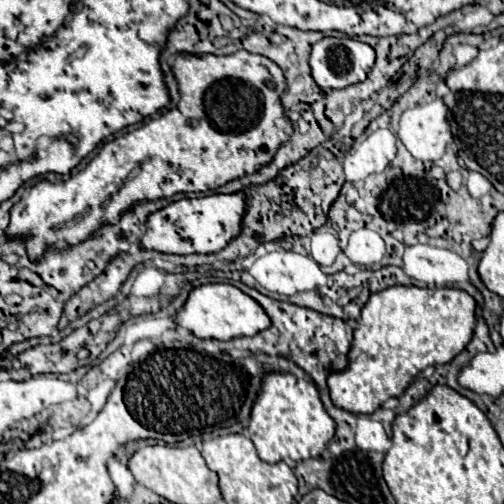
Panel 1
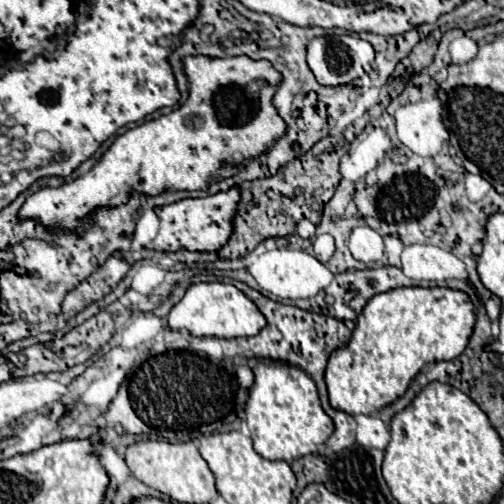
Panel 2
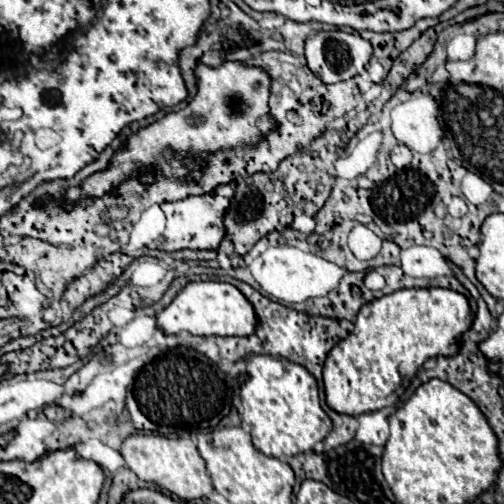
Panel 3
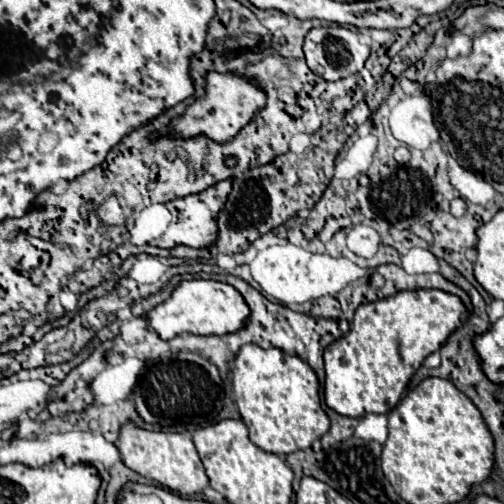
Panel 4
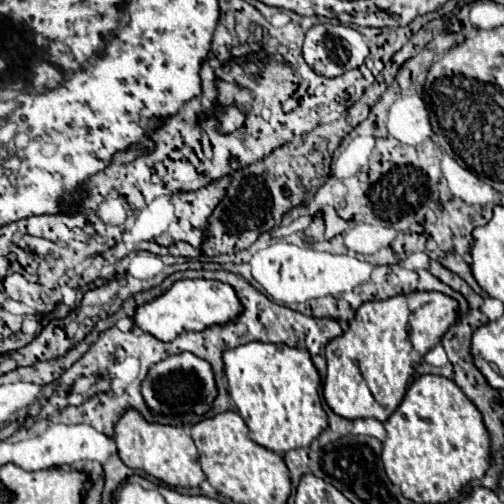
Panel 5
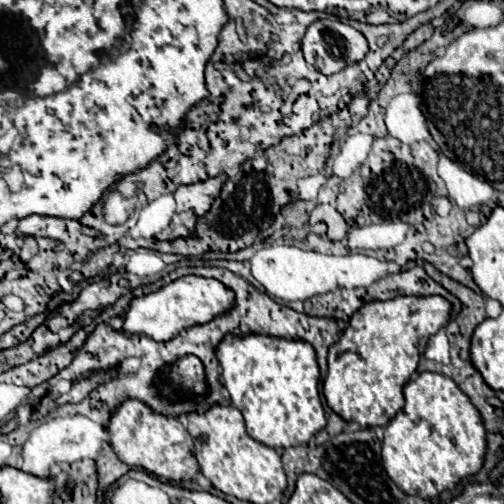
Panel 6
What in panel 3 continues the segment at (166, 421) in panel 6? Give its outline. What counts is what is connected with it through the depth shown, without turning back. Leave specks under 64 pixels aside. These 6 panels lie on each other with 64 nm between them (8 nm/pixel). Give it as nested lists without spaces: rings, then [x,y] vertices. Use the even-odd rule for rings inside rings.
[[[132,434],[122,444],[122,456],[126,466],[144,482],[156,484],[162,490],[178,496],[184,502],[192,502],[198,498],[206,498],[214,492],[212,480],[208,476],[204,458],[198,454],[196,444],[190,438],[184,440],[170,440],[166,436],[152,436],[152,434]]]

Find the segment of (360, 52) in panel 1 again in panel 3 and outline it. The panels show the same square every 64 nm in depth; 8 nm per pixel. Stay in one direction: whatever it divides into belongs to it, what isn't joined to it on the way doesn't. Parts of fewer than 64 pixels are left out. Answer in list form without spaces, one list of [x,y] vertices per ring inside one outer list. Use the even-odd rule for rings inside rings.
[[[330,30],[330,32],[310,34],[308,40],[306,40],[308,66],[324,84],[336,84],[336,82],[350,80],[350,78],[358,76],[364,70],[364,66],[368,64],[370,58],[372,58],[372,46],[360,34]]]

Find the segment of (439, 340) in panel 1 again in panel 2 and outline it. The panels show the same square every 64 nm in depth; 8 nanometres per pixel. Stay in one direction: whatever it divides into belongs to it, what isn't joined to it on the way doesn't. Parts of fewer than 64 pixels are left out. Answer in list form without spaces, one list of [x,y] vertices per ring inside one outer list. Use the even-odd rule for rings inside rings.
[[[392,288],[364,306],[346,348],[336,350],[326,368],[330,404],[336,410],[374,414],[398,400],[424,364],[454,360],[474,328],[474,304],[466,292],[448,288]]]

